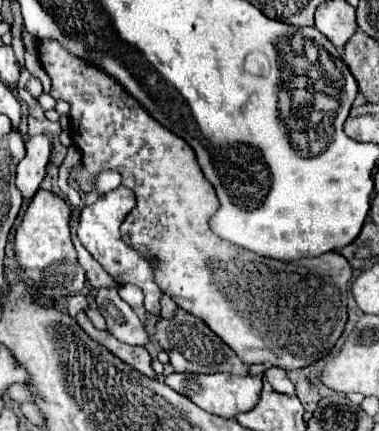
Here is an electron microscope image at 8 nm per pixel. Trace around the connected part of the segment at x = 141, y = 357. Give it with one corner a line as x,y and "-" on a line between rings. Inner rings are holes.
77,313
77,323
81,325
81,329
97,343
101,343
103,347
107,347
113,355
117,355
117,359
121,359
123,363
129,363
133,369
141,371
141,375
147,375
147,377
157,377
155,371
151,369
151,357
149,353
143,349
143,347
131,347
131,345
125,345
121,343
119,339
115,339
113,335
109,335
107,331
97,331
91,321
87,319
85,313

